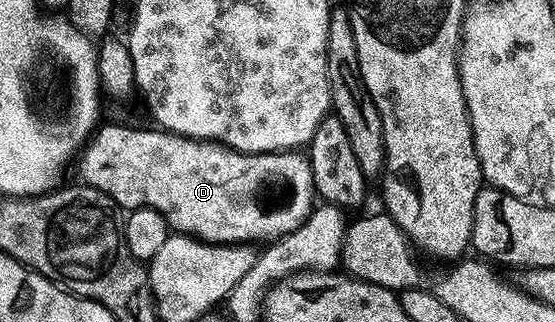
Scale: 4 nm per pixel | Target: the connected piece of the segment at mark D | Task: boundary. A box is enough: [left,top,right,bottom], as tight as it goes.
[76,125,315,243]

